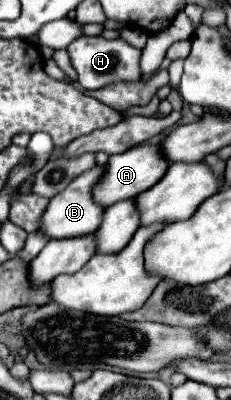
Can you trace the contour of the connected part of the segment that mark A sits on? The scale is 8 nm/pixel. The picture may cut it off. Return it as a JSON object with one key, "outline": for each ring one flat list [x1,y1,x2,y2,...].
{"outline":[[139,145,139,147,133,147,125,153,113,155,113,157,109,157,109,161,105,165,105,175,93,187,93,199,101,207,109,207,117,201,137,197,139,193,153,187,165,175,167,167,169,167,169,163,163,159,157,145]]}

